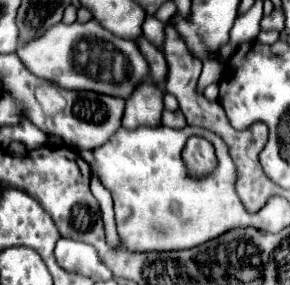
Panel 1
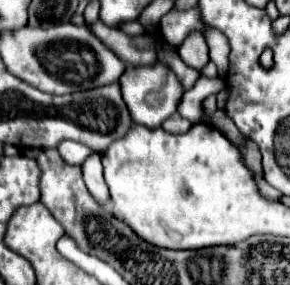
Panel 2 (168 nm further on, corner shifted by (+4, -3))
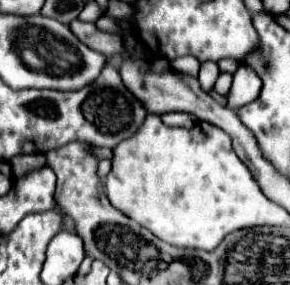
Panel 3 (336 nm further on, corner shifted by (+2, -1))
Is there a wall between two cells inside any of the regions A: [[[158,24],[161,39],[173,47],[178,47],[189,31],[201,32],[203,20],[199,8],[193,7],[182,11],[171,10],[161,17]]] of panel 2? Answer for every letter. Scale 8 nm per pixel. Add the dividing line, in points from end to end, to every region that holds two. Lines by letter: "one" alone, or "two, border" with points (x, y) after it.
A: one

